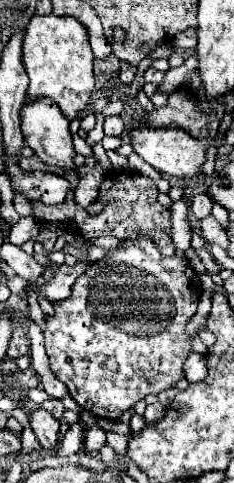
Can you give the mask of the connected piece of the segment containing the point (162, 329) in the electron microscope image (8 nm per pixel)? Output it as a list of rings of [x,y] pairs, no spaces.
[[[145,236],[121,244],[125,246],[93,262],[73,284],[71,296],[53,302],[55,314],[45,316],[45,348],[53,374],[67,384],[71,398],[83,410],[111,420],[117,420],[145,396],[159,394],[183,378],[183,364],[191,352],[185,324],[195,314],[201,296],[197,274],[183,256],[163,256],[155,242]]]

